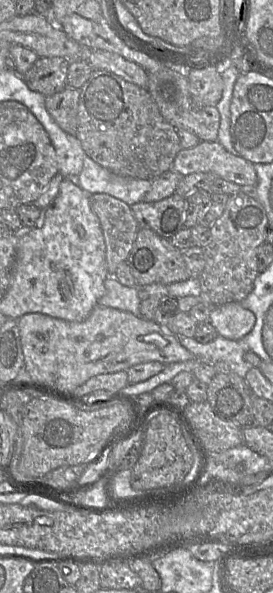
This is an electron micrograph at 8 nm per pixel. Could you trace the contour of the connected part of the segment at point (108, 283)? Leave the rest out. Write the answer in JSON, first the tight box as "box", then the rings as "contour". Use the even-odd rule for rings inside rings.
{"box":[98,276,142,317],"contour":[[[109,276],[104,283],[105,294],[98,300],[98,305],[130,312],[142,317],[140,312],[140,288],[126,287],[114,276]]]}

